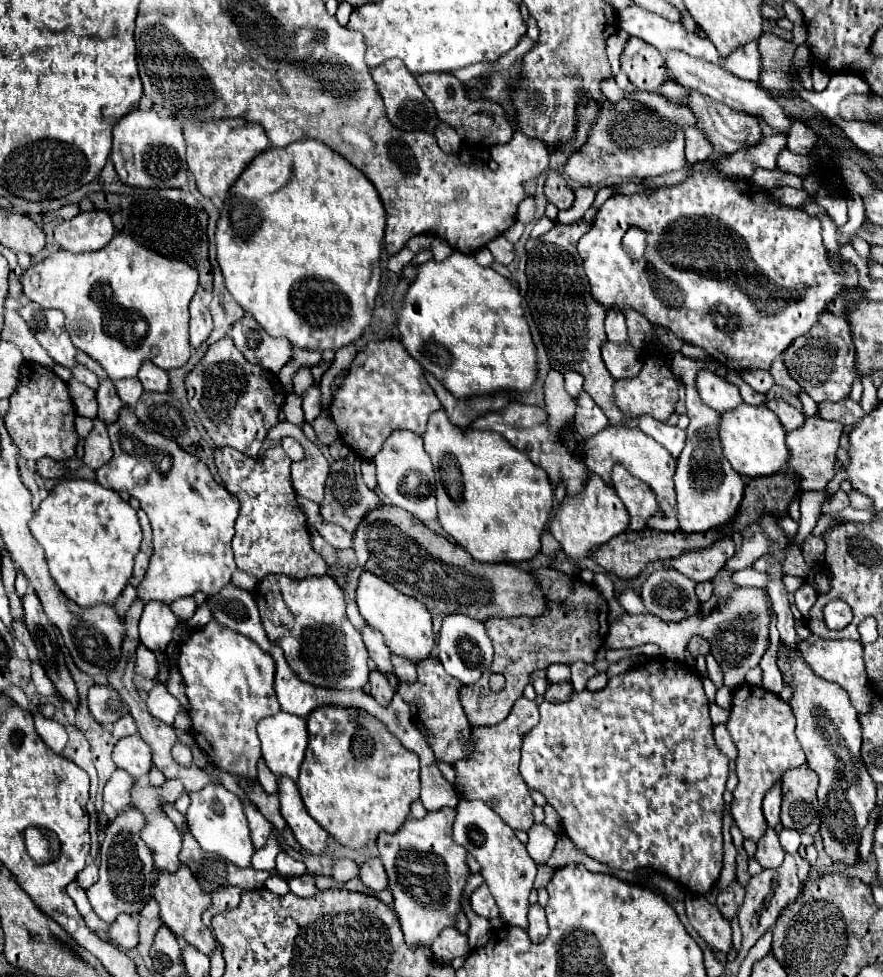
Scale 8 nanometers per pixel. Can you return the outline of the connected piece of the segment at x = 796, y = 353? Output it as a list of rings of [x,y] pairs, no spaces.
[[[823,313],[815,327],[811,327],[809,333],[803,337],[797,337],[787,349],[785,349],[785,367],[789,375],[801,385],[801,389],[813,397],[817,403],[821,401],[841,401],[849,395],[851,383],[857,377],[855,367],[855,347],[851,339],[849,323],[833,313]]]

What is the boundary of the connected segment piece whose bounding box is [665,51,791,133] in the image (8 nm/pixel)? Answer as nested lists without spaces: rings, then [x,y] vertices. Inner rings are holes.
[[[679,51],[669,53],[665,63],[667,63],[669,75],[671,75],[671,79],[675,83],[679,83],[683,87],[689,87],[689,89],[695,89],[695,91],[701,91],[701,93],[709,95],[715,101],[731,105],[733,109],[753,113],[755,117],[759,117],[761,121],[765,121],[769,127],[773,127],[777,133],[789,133],[791,119],[785,115],[785,111],[763,89],[757,87],[757,83],[739,79],[739,77],[731,75],[729,71],[725,71],[721,65],[715,65],[715,63],[709,63],[709,61],[699,61],[695,57],[687,57],[685,53],[679,53]]]

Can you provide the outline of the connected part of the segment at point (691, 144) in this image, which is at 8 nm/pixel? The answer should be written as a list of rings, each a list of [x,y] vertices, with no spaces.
[[[695,127],[685,129],[685,141],[687,141],[685,153],[687,153],[687,163],[689,165],[693,165],[697,161],[707,161],[713,155],[711,145],[705,141],[703,133],[699,133]]]

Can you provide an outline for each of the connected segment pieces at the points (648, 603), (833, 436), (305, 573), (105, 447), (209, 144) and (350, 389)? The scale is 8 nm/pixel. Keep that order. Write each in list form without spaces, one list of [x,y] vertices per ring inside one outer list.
[[[657,569],[641,587],[641,599],[649,613],[667,619],[681,621],[695,613],[695,585],[673,569]]]
[[[805,417],[803,425],[795,431],[787,433],[787,447],[791,449],[791,461],[787,461],[787,469],[799,477],[801,489],[825,489],[825,485],[833,479],[833,465],[837,461],[835,453],[839,447],[839,437],[843,433],[843,425],[825,421],[821,417]]]
[[[215,447],[213,457],[223,485],[241,501],[241,511],[235,525],[237,533],[233,539],[237,567],[253,573],[257,579],[263,579],[271,573],[293,579],[325,575],[327,563],[311,547],[309,529],[305,525],[307,519],[291,485],[291,459],[283,453],[283,449],[271,447],[263,457],[253,459],[231,447]]]
[[[95,419],[95,427],[89,433],[89,437],[85,439],[83,463],[87,467],[91,467],[93,471],[97,471],[107,461],[111,461],[111,457],[113,457],[113,451],[111,451],[111,441],[109,441],[109,435],[107,435],[107,427],[105,427],[103,421]]]
[[[241,117],[211,119],[211,121],[183,119],[182,124],[185,141],[187,141],[189,171],[193,173],[199,191],[205,197],[213,199],[215,203],[221,203],[227,197],[229,187],[251,163],[251,159],[269,145],[265,129],[261,125],[251,125],[249,121],[243,121]]]
[[[397,339],[375,341],[359,351],[329,407],[341,439],[363,459],[373,459],[381,451],[383,441],[397,429],[423,435],[429,415],[439,409],[439,399],[427,385],[423,367]]]

